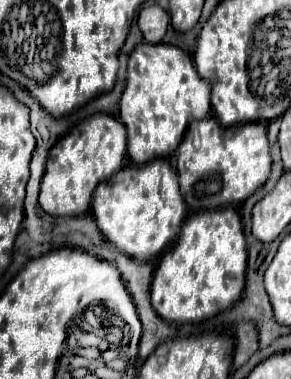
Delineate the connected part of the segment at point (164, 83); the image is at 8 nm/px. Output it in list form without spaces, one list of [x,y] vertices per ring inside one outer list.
[[[141,42],[135,46],[129,58],[127,84],[119,102],[119,116],[127,128],[127,152],[131,162],[145,164],[153,158],[171,156],[191,118],[201,120],[209,110],[209,82],[201,80],[187,52],[163,42]]]

